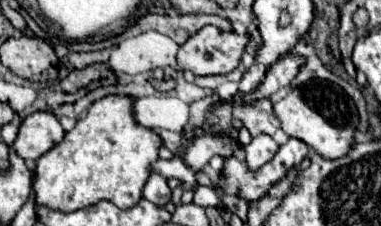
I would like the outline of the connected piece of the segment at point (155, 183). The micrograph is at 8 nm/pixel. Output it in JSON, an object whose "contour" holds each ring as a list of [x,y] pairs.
{"contour":[[[152,173],[144,185],[142,197],[148,199],[154,205],[164,205],[170,201],[170,187],[166,183],[166,179],[158,173]]]}

